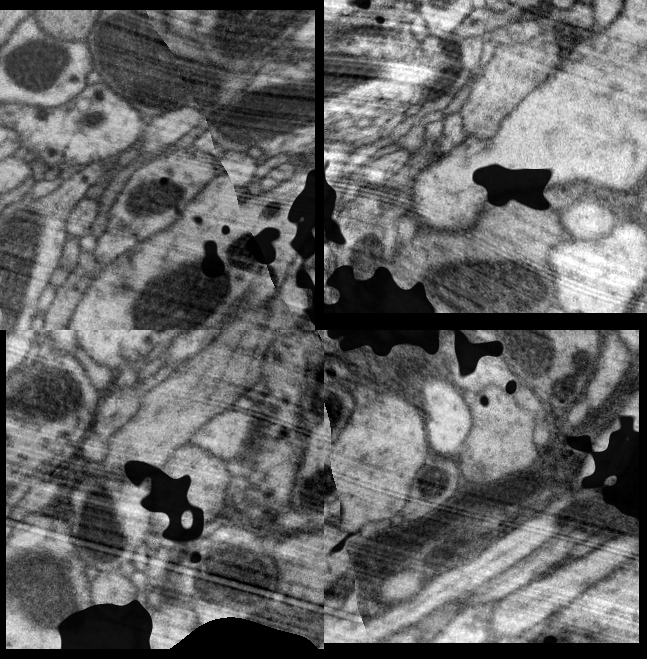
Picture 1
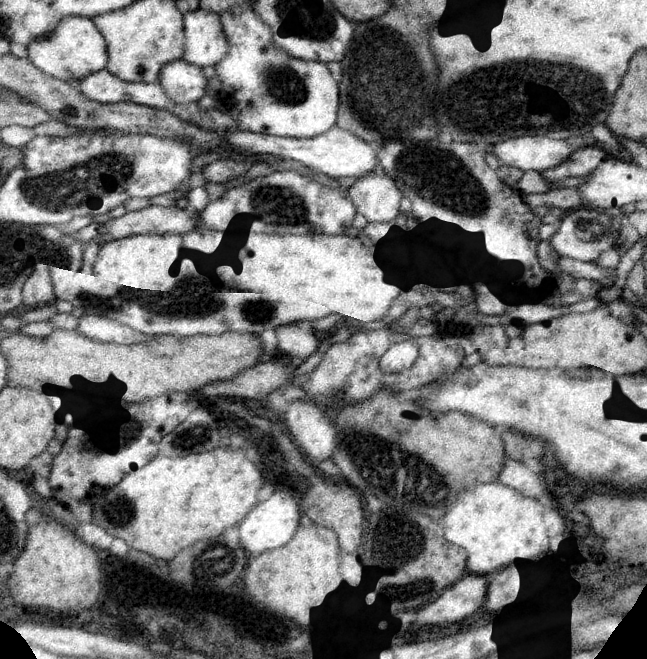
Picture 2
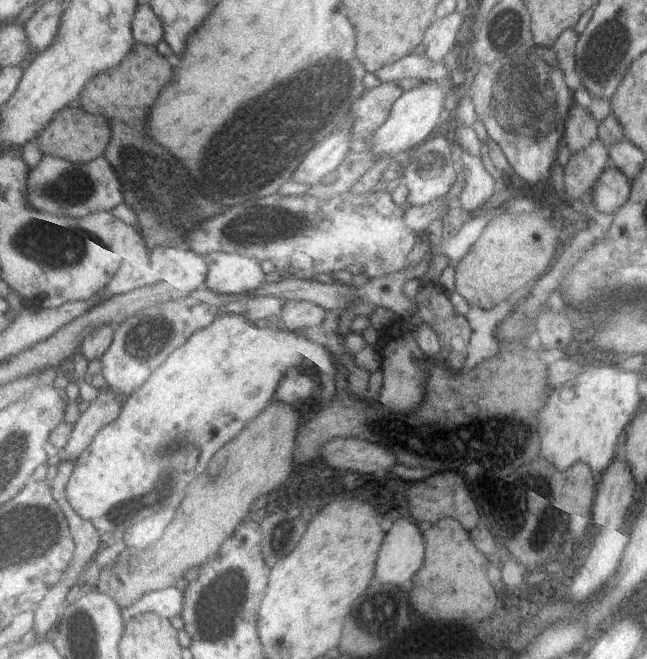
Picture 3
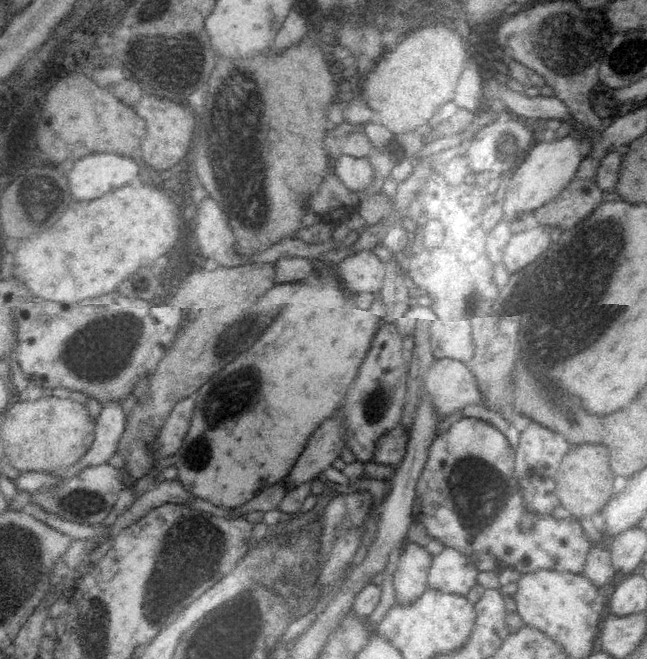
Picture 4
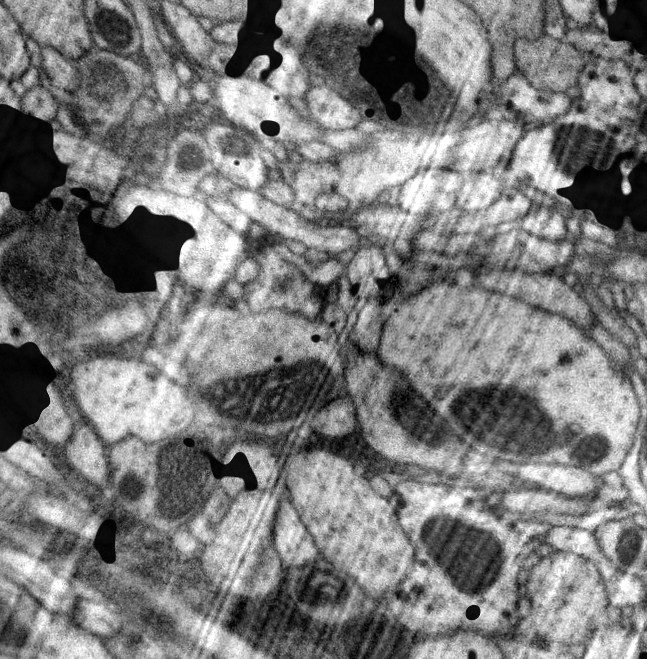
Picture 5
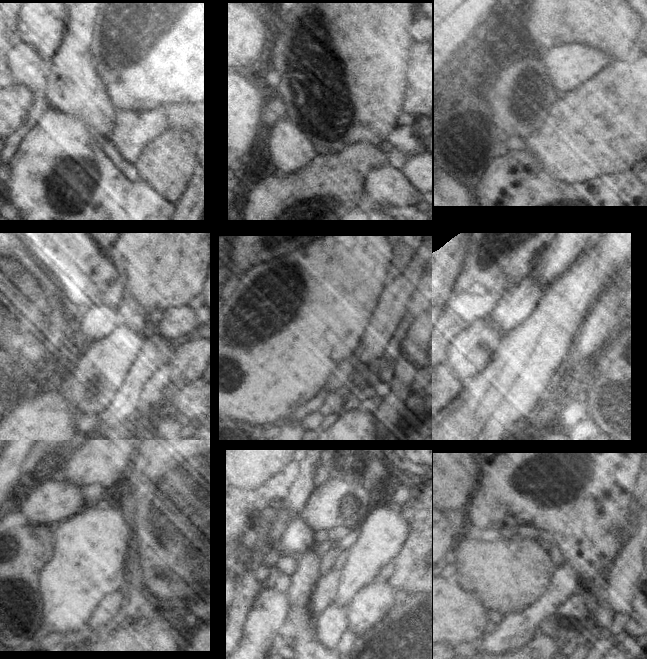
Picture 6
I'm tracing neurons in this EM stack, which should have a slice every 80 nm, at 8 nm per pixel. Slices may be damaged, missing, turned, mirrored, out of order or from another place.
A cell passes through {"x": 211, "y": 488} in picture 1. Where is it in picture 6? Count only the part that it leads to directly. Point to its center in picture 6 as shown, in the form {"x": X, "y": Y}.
{"x": 509, "y": 575}

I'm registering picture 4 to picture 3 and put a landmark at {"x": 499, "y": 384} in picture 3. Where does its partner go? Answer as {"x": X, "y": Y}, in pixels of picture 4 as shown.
{"x": 290, "y": 88}

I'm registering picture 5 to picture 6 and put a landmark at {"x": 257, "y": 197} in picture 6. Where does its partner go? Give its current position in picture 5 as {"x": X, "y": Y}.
{"x": 389, "y": 449}

